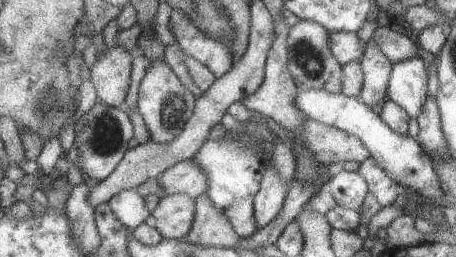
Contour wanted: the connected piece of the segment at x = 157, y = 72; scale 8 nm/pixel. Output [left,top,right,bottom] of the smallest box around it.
[138,62,198,144]

